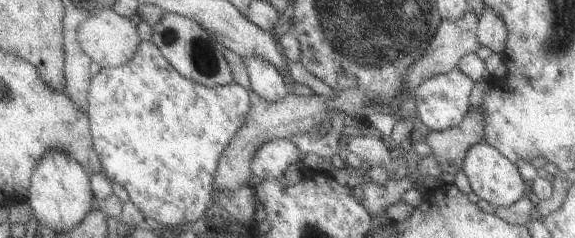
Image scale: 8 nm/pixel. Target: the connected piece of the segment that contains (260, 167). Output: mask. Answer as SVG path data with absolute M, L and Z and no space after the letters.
M273 138L255 152L250 170L255 181L279 178L279 176L285 175L285 171L291 164L301 165L302 160L303 157L293 142L289 142L287 139Z

